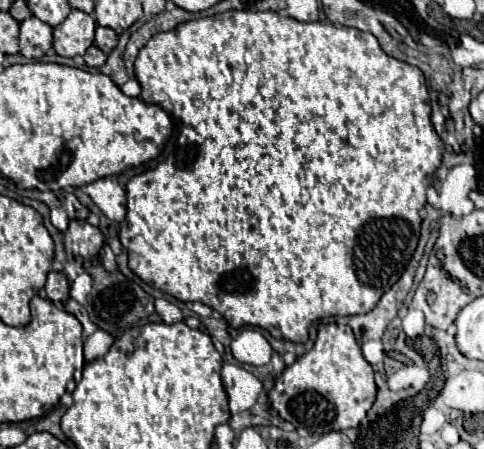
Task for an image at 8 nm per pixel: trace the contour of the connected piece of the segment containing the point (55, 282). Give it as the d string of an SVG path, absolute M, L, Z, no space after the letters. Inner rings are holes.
M51 271L47 275L47 283L45 283L45 291L47 291L47 297L57 305L57 307L63 307L65 301L69 299L69 281L65 277L65 273L57 273L57 271Z

